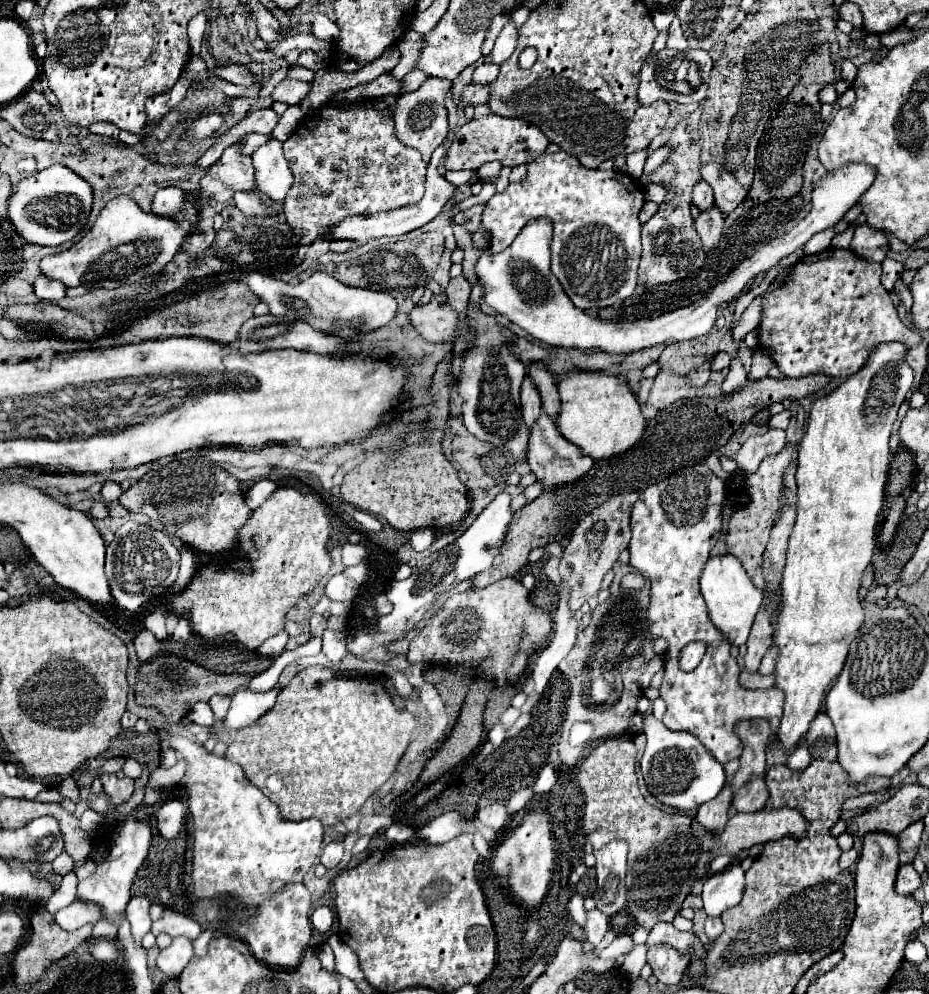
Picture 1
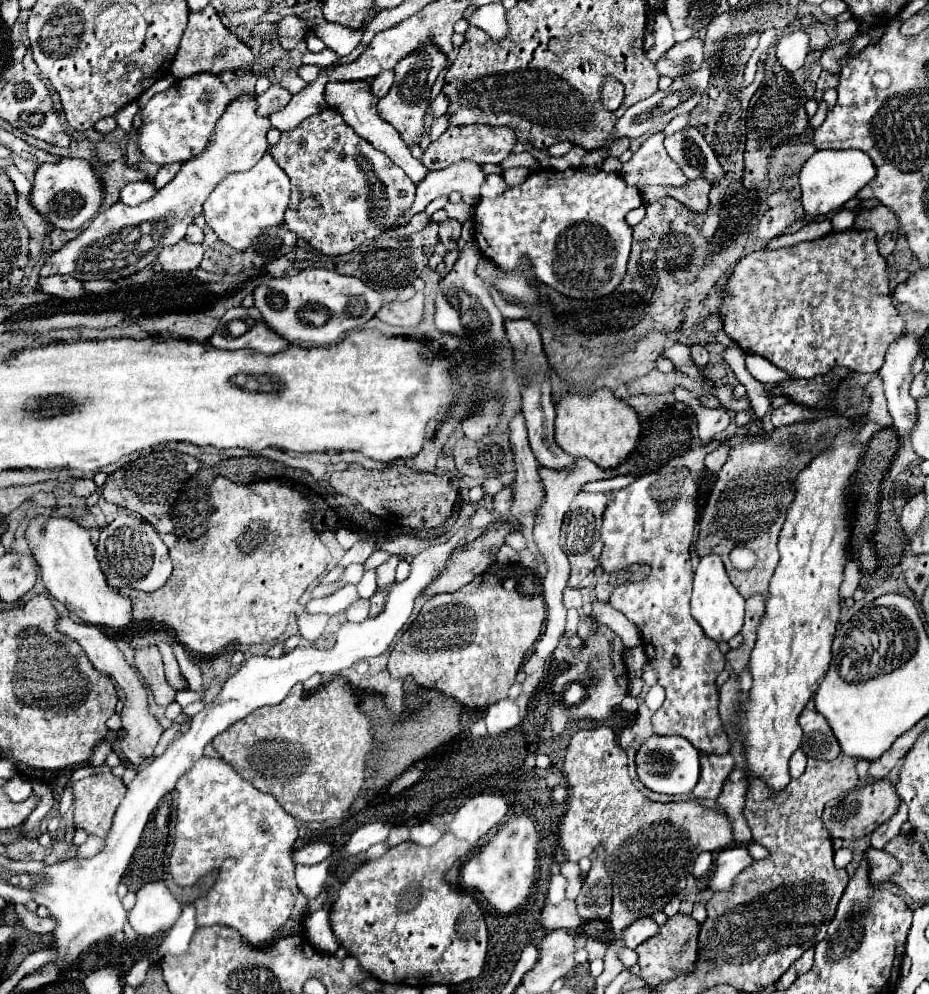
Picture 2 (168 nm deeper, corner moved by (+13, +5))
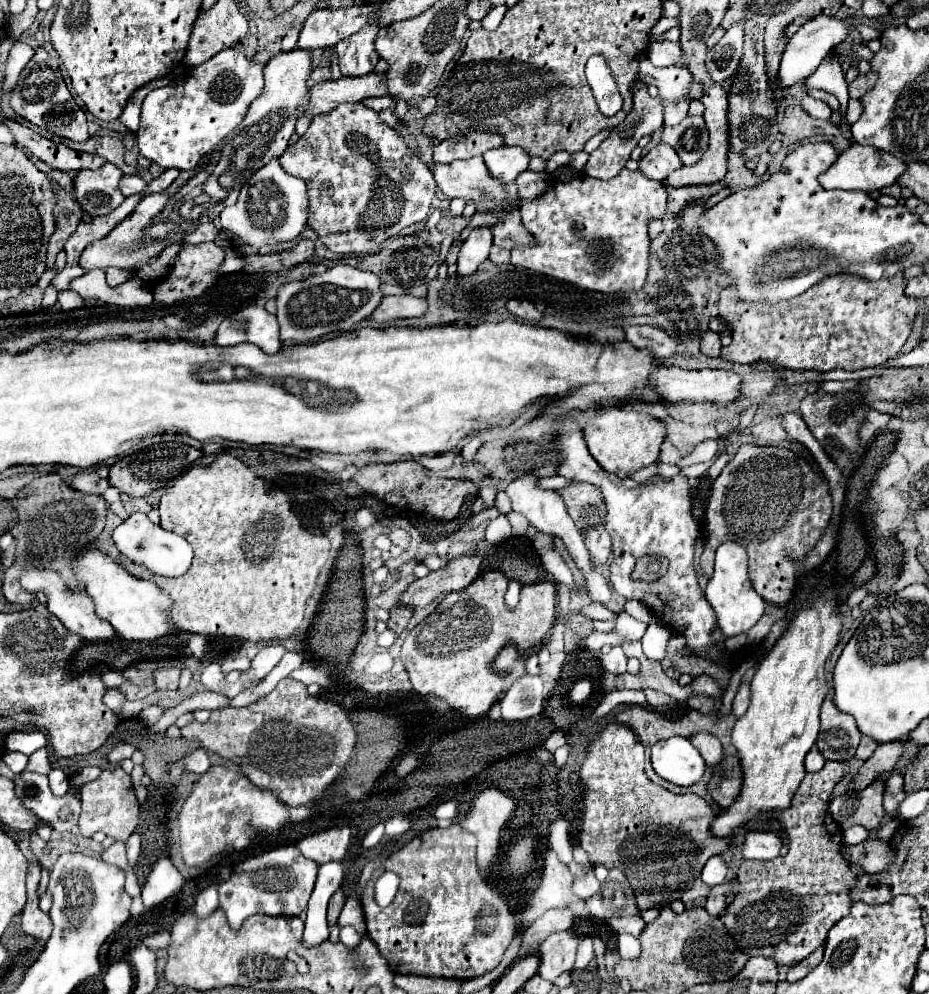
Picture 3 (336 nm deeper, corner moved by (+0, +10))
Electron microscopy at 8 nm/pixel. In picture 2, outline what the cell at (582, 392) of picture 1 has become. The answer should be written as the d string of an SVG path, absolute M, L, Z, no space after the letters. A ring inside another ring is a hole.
M607 387L591 395L567 393L555 403L555 443L573 457L587 457L601 469L617 467L633 451L639 439L641 423L633 407L619 401Z

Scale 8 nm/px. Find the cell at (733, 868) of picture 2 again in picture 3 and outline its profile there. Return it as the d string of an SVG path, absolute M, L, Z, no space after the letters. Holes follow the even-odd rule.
M748 832L742 844L742 856L752 860L774 860L780 854L782 840L774 832Z

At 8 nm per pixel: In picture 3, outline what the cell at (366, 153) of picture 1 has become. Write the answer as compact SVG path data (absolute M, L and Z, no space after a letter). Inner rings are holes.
M362 102L342 104L330 114L314 116L296 146L288 146L282 154L280 166L308 184L308 226L318 234L322 244L336 254L372 254L384 240L416 222L426 220L436 194L436 180L430 168L408 146L404 146L402 136L386 126L376 110Z

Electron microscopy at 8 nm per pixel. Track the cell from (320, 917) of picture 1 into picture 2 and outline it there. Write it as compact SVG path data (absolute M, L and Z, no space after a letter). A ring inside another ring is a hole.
M325 909L307 915L305 933L307 933L307 939L313 943L313 947L317 947L317 951L321 953L335 953L339 949L339 943L331 931L329 915Z

